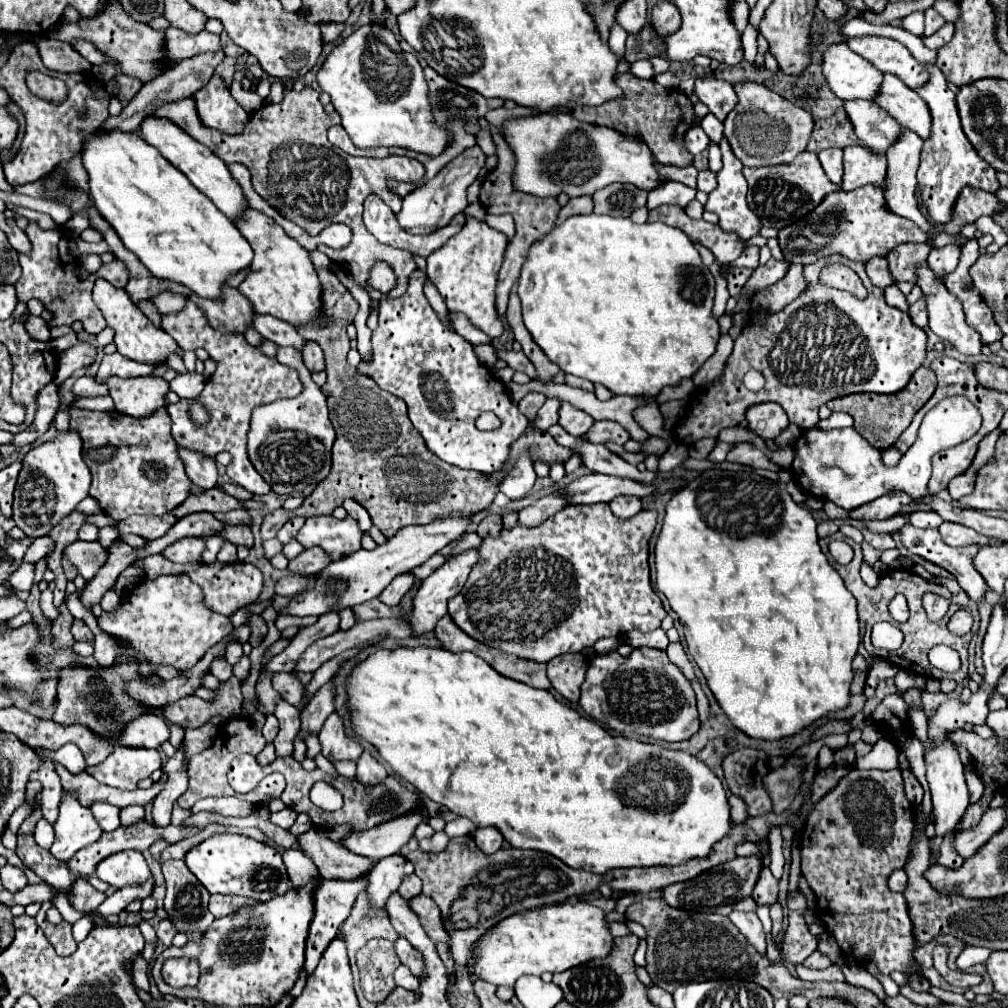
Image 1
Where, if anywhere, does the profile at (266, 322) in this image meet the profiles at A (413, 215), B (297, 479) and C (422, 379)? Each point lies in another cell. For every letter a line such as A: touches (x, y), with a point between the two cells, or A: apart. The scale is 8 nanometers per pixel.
A: apart
B: touches (290, 347)
C: apart

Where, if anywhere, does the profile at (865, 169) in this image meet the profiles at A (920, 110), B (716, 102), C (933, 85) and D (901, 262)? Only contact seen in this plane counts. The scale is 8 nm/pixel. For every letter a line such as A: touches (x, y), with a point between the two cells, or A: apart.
A: apart
B: apart
C: apart
D: apart

